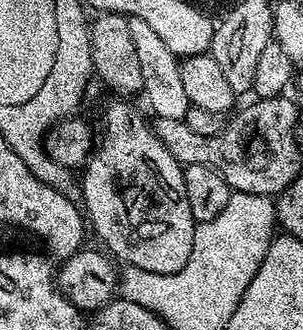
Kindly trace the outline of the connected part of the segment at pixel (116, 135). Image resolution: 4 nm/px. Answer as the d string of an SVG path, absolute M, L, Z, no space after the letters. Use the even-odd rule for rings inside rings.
M114 100L106 110L104 132L81 171L81 205L101 245L119 263L176 274L190 261L196 225L184 192L184 167L160 143L151 123L124 102Z

